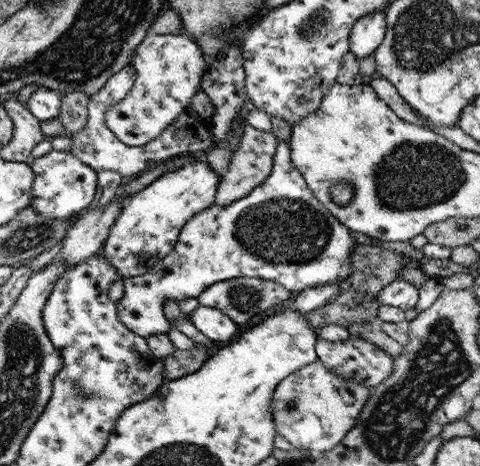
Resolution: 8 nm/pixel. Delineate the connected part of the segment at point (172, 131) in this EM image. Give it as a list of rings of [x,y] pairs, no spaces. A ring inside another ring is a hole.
[[[131,65],[124,66],[107,77],[105,84],[89,97],[88,106],[86,106],[87,121],[84,128],[68,136],[70,138],[69,152],[77,157],[78,161],[90,167],[95,173],[114,171],[124,180],[130,180],[174,157],[198,154],[200,151],[215,145],[214,136],[210,132],[211,119],[202,119],[189,108],[177,116],[176,120],[172,121],[172,124],[164,129],[159,137],[148,144],[132,147],[118,141],[105,127],[103,116],[106,114],[106,110],[110,109],[110,106],[116,105],[126,96],[126,92],[131,88],[134,80],[135,69]]]

